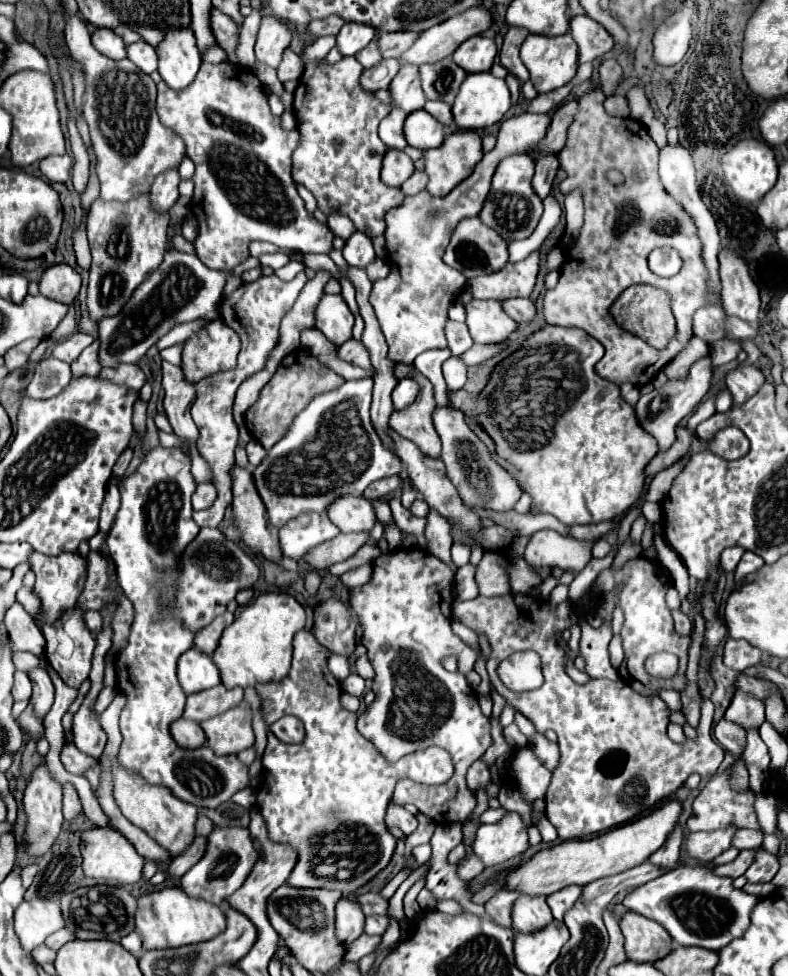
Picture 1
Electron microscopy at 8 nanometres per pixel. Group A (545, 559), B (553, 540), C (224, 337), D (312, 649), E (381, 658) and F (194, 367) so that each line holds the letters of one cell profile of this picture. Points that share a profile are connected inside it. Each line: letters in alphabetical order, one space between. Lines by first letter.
A B
C F
D
E

